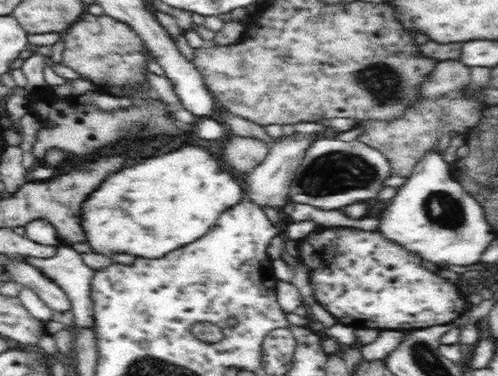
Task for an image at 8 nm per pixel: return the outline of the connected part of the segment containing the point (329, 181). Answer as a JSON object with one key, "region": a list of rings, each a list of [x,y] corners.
{"region":[[[329,138],[315,140],[298,168],[288,194],[289,202],[308,204],[322,210],[338,210],[358,200],[376,198],[384,188],[384,180],[392,178],[392,164],[380,149],[357,138],[344,142]]]}

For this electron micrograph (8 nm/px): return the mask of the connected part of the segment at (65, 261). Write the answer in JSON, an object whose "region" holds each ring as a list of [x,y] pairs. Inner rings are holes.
{"region":[[[61,244],[56,247],[56,254],[48,260],[30,256],[20,259],[41,270],[68,294],[74,314],[73,325],[82,328],[93,326],[94,309],[88,294],[90,294],[94,269],[82,261],[80,253],[74,248]]]}

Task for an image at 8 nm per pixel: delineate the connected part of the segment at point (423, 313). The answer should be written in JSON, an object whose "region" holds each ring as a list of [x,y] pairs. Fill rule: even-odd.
{"region":[[[319,226],[297,243],[298,258],[308,266],[309,281],[316,302],[324,306],[343,325],[354,329],[402,330],[448,324],[467,312],[467,300],[456,286],[426,270],[416,254],[397,242],[386,240],[380,232],[358,228]]]}

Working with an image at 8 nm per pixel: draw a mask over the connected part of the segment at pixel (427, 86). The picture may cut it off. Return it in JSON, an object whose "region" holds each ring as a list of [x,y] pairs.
{"region":[[[460,60],[440,61],[421,88],[424,98],[440,98],[452,91],[462,91],[470,84],[470,67]]]}

